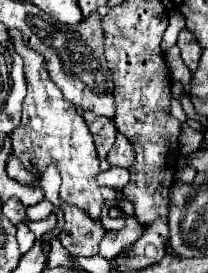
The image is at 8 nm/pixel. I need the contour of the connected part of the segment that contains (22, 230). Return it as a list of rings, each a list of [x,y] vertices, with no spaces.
[[[18,224],[16,228],[16,239],[19,243],[19,249],[23,253],[22,255],[24,255],[33,247],[36,237],[27,225]]]

